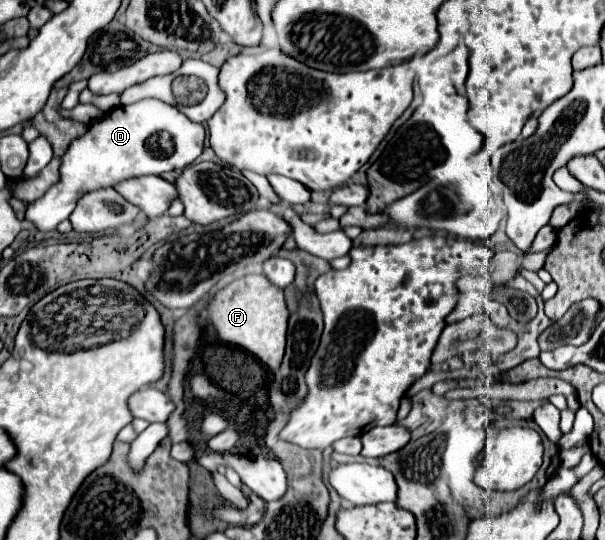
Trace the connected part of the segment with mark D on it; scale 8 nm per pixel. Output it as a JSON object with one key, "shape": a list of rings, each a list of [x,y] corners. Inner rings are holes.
{"shape":[[[139,100],[129,106],[113,108],[81,138],[73,140],[61,160],[59,182],[53,184],[39,200],[27,206],[27,220],[35,222],[41,232],[55,230],[59,222],[67,220],[81,196],[91,190],[109,188],[121,180],[137,176],[161,176],[163,172],[183,170],[203,152],[205,130],[191,122],[183,112],[161,100]],[[157,134],[157,140],[151,136]],[[167,144],[167,146],[165,146]]]}

